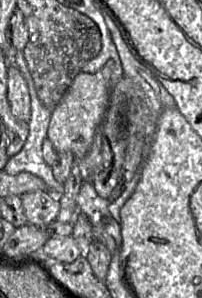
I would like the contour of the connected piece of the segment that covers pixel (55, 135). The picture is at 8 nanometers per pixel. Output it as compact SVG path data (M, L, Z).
M80 71L53 109L47 139L51 141L57 152L71 152L76 159L83 158L92 144L96 129L104 122L108 104L108 86L104 75L100 72Z

